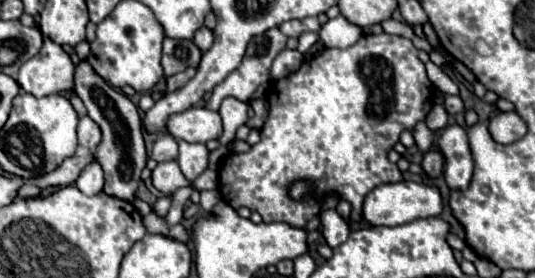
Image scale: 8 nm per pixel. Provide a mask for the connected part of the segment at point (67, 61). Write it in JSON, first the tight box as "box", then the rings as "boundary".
{"box":[16,39,74,97],"boundary":[[[44,39],[44,45],[36,57],[24,63],[18,71],[16,83],[30,95],[44,97],[52,93],[72,91],[74,63],[68,53],[54,41]]]}

